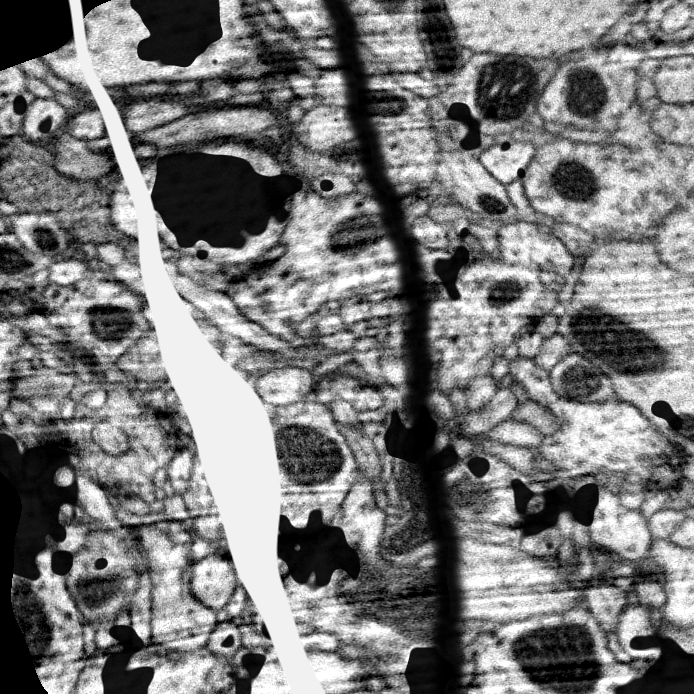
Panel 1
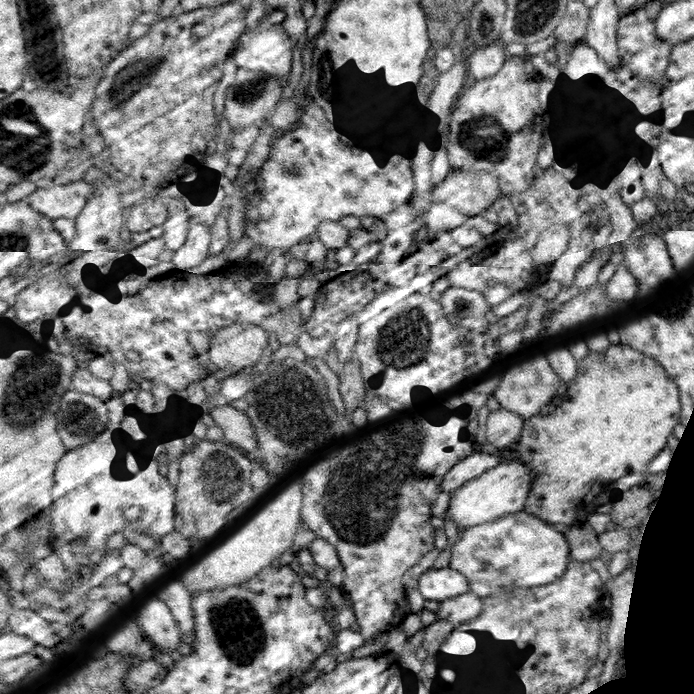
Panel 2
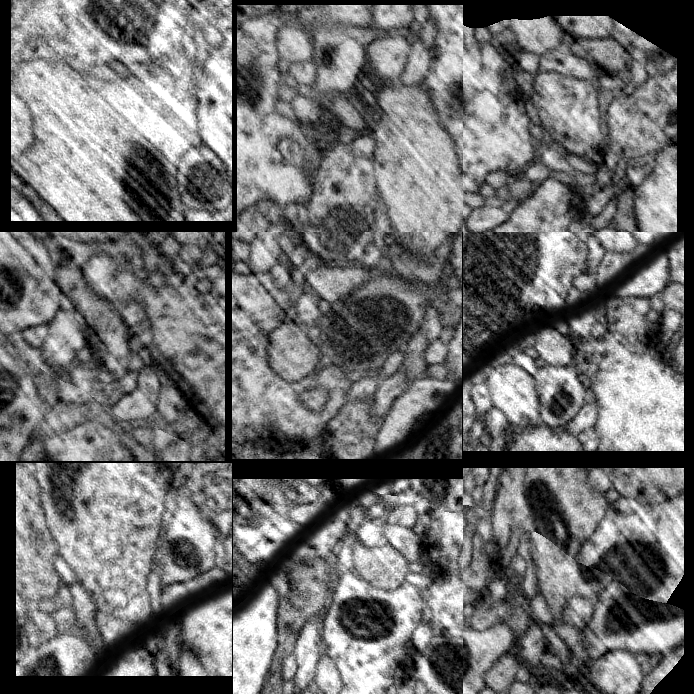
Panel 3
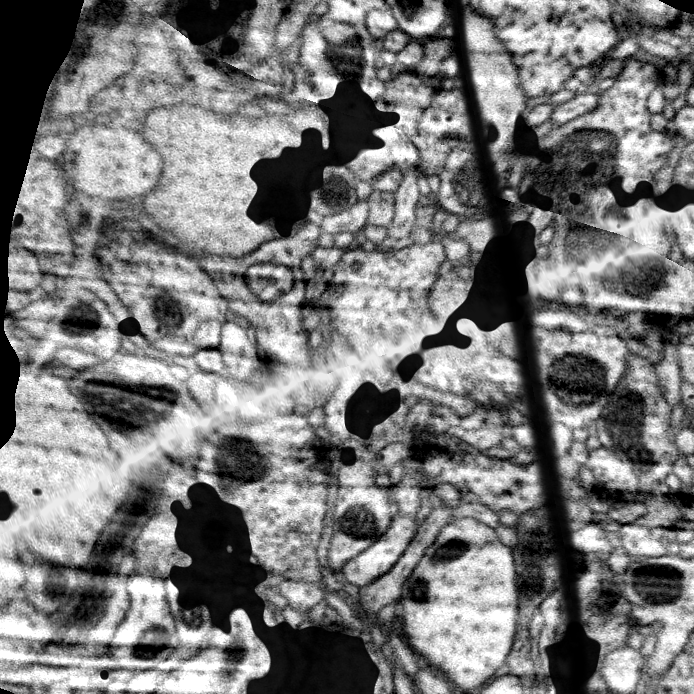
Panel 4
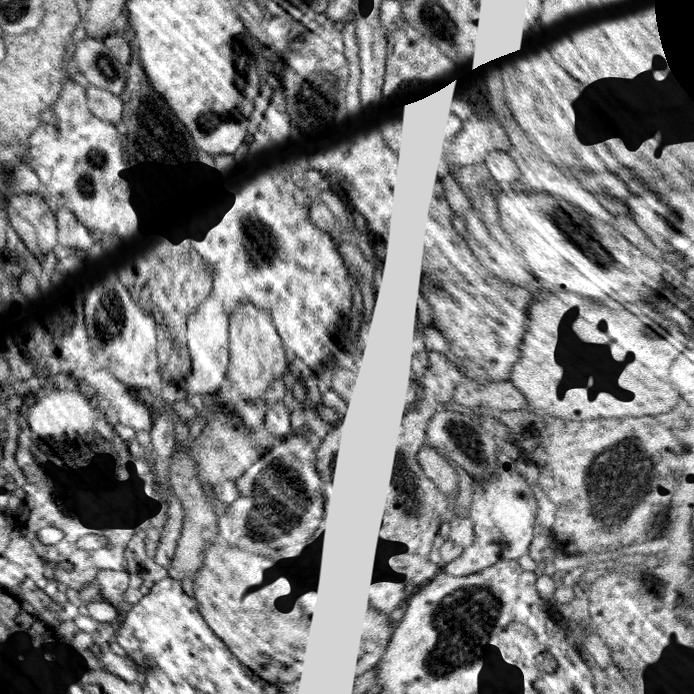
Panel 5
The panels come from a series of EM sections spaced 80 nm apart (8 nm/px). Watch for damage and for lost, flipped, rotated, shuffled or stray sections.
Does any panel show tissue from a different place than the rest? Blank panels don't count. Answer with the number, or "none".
none

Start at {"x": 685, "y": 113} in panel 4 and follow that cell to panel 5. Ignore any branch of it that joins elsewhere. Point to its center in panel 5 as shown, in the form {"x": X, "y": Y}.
{"x": 1, "y": 569}

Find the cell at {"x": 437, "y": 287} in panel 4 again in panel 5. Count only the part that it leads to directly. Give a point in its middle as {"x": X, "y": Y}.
{"x": 255, "y": 350}

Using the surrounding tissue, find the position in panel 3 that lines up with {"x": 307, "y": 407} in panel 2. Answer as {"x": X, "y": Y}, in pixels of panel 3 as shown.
{"x": 375, "y": 337}

